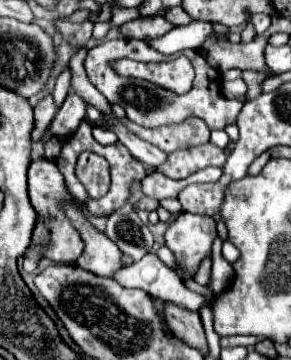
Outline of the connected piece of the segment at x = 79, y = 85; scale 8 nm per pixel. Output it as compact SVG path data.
M80 49L72 59L70 59L70 73L72 73L72 81L70 81L70 91L76 91L76 95L82 95L82 99L86 99L86 103L94 105L98 111L112 115L110 103L100 95L100 91L88 81L84 62L86 59L87 50Z

